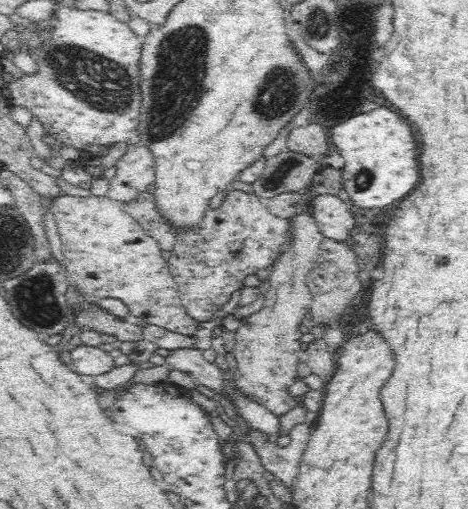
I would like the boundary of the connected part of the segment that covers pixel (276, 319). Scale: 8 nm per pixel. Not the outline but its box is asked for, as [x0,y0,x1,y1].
[230,211,324,416]

